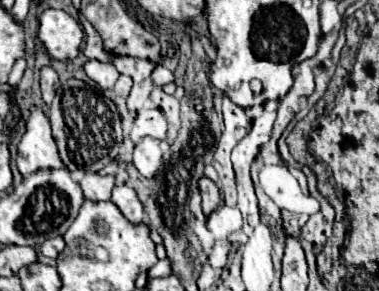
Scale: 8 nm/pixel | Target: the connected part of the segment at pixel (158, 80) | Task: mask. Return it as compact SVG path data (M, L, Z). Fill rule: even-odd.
M156 65L156 67L154 67L154 73L152 73L150 77L152 77L152 81L154 81L154 87L162 87L162 85L174 81L172 71L168 71L168 69L162 67L162 65Z

